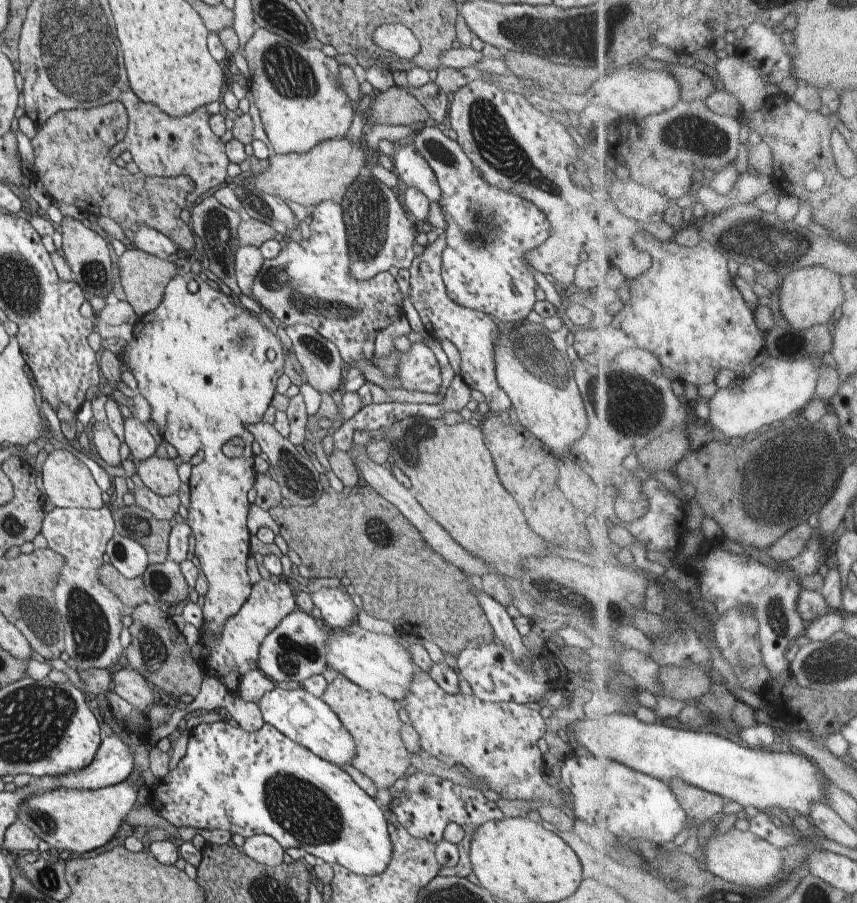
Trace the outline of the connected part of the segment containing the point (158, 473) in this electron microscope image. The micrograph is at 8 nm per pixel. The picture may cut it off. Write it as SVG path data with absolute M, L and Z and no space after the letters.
M154 454L146 460L137 462L137 473L145 486L160 496L174 496L182 481L178 474L178 466L170 458L162 458Z

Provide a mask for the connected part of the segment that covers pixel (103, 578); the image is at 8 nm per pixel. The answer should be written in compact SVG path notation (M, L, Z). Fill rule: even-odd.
M112 563L102 564L98 569L98 579L101 584L105 582L106 588L114 592L124 606L135 608L140 603L151 600L144 586L143 576L128 580L112 566Z

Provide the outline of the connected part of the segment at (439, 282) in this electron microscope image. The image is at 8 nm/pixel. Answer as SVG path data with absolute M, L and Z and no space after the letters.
M442 231L433 243L426 245L422 256L413 260L408 291L410 302L418 312L422 326L433 339L439 342L448 340L457 346L461 354L460 375L472 390L478 390L484 396L489 410L498 413L509 411L513 406L506 392L498 384L496 358L494 358L494 340L498 340L501 330L498 330L497 322L494 322L489 315L458 306L454 300L450 300L441 275L442 253L447 246L446 234Z

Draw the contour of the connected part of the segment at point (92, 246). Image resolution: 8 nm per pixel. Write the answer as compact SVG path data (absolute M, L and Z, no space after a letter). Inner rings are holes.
M70 216L63 217L59 230L62 234L64 258L72 270L73 280L84 290L86 298L100 296L100 298L112 299L112 290L119 281L119 273L112 266L106 240L98 232L84 226L80 220Z

